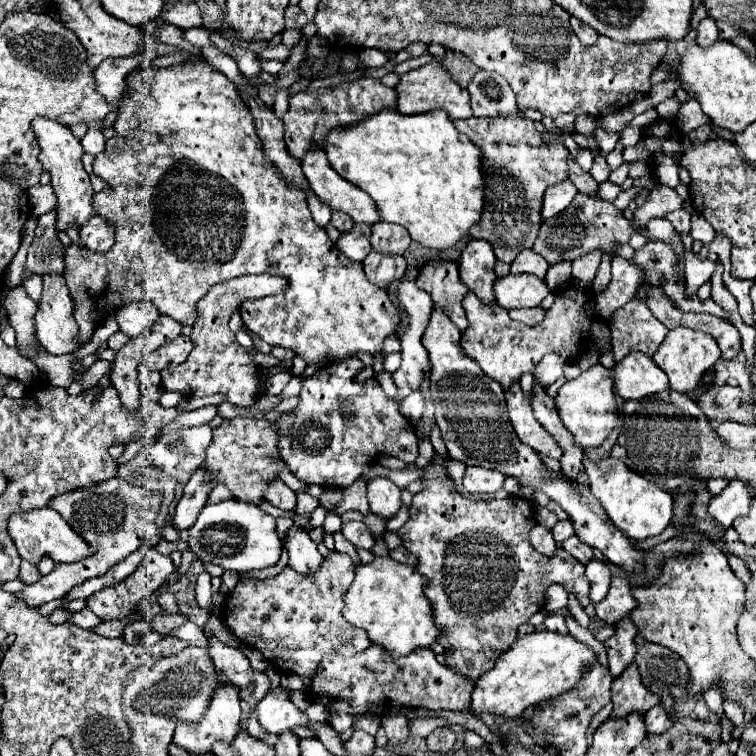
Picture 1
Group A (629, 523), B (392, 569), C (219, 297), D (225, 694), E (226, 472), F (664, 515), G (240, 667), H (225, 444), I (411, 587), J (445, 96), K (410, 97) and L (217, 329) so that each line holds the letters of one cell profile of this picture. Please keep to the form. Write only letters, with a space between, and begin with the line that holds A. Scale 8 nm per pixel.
A F
B I
C L
D
E H
G
J K

